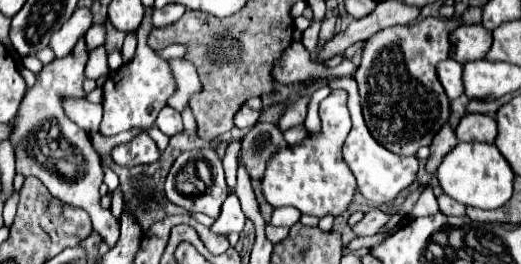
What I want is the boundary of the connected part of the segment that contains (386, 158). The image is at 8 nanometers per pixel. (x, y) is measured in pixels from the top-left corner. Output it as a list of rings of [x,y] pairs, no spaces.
[[[342,77],[342,79],[332,79],[330,87],[342,87],[348,93],[348,111],[352,117],[352,129],[346,137],[344,143],[344,161],[348,163],[348,167],[352,169],[356,181],[358,181],[358,191],[368,199],[374,201],[378,205],[386,205],[388,203],[388,195],[398,195],[402,189],[410,187],[416,181],[418,175],[418,159],[416,157],[402,157],[402,155],[394,155],[390,151],[386,151],[382,145],[378,145],[374,141],[374,137],[370,135],[364,117],[362,117],[362,107],[360,107],[360,97],[358,97],[358,87],[356,81],[352,77]]]

